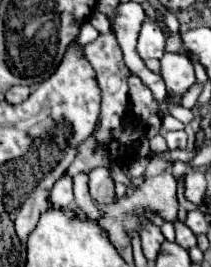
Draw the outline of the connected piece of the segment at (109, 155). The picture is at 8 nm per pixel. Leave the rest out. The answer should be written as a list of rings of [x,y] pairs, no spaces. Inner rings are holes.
[[[111,33],[107,35],[99,35],[93,43],[85,45],[85,57],[89,59],[89,63],[93,65],[93,69],[97,71],[97,81],[99,81],[99,87],[103,91],[103,101],[101,101],[101,115],[99,115],[99,129],[79,145],[79,155],[75,157],[73,165],[67,169],[69,175],[77,175],[79,171],[91,171],[93,167],[109,167],[109,163],[115,159],[115,161],[125,161],[129,157],[133,157],[133,153],[121,153],[121,151],[129,151],[131,143],[135,139],[139,139],[143,135],[141,127],[129,131],[129,129],[123,129],[123,115],[129,111],[129,99],[127,99],[127,67],[123,65],[123,55],[121,55],[121,49],[117,45],[117,39]],[[97,143],[101,143],[101,151],[95,151]]]

